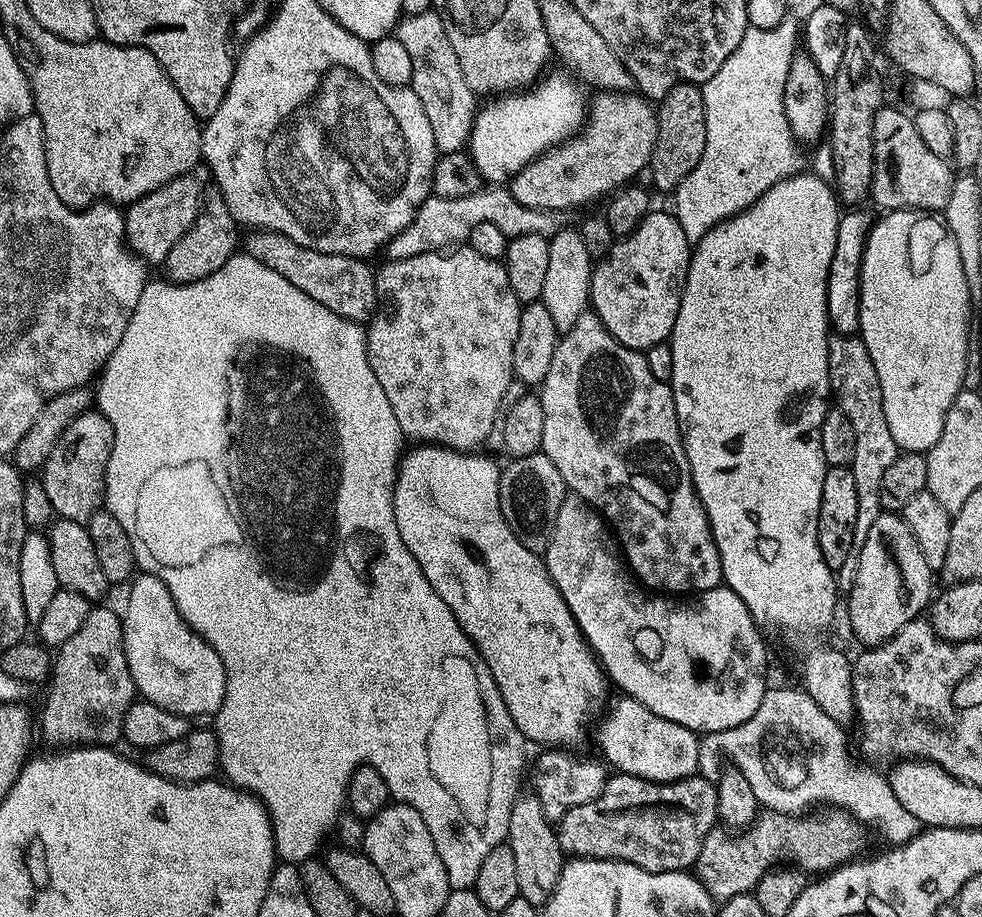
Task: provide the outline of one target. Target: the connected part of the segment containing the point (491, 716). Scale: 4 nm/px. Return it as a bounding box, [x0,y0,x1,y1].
[94,254,526,889]

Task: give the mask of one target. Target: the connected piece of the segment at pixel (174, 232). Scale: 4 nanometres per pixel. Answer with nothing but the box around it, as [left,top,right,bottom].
[124,171,206,265]

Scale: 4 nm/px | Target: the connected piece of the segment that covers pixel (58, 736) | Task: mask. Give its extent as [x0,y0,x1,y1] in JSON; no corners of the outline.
[38,606,138,750]

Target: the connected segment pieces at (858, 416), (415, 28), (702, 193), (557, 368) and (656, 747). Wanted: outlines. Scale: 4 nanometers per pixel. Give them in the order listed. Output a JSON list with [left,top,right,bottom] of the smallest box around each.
[[828,334,898,594],[394,10,478,153],[674,19,805,242],[538,310,724,594],[596,695,700,784]]

